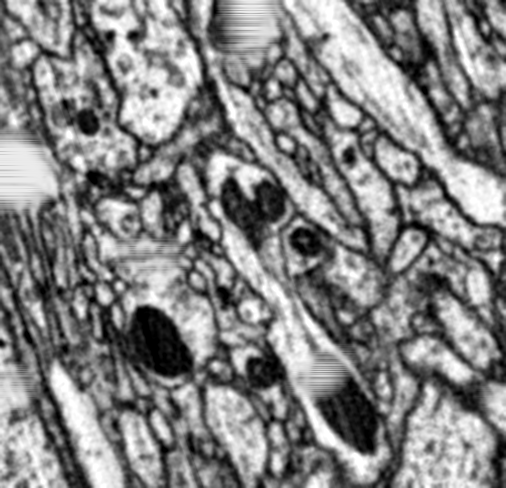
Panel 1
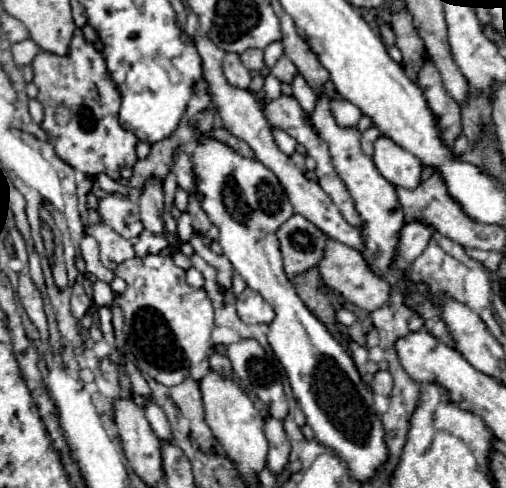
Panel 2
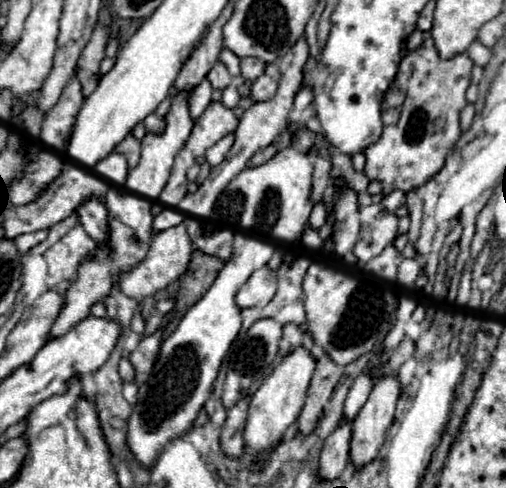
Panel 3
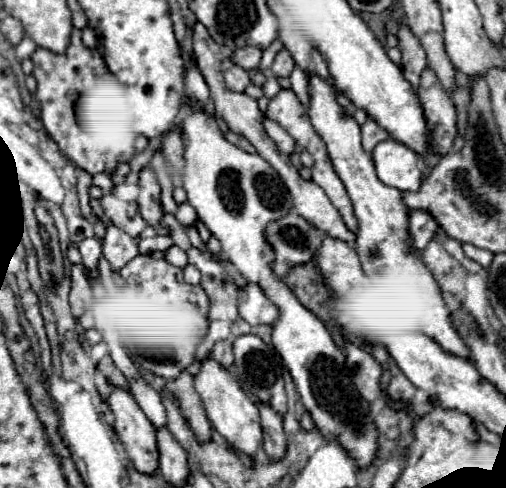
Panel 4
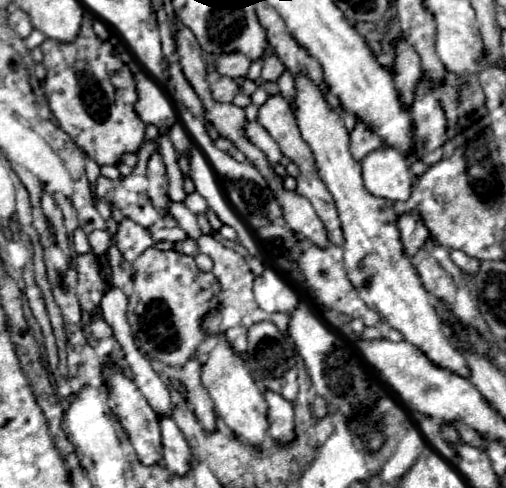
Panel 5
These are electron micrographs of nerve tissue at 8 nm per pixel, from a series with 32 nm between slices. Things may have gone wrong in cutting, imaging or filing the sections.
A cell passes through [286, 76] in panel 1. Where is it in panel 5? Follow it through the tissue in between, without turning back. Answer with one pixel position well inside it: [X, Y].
[274, 68]

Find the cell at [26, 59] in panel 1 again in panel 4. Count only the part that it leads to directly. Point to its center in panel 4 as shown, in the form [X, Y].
[26, 48]

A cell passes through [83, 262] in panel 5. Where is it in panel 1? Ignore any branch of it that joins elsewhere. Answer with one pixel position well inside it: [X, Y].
[81, 304]

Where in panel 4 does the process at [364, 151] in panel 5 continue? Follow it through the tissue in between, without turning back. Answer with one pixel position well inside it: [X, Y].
[372, 133]

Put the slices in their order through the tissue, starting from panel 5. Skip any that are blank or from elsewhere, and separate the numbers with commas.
5, 4, 3, 2, 1

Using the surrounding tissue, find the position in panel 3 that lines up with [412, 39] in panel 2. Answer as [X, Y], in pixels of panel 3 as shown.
[89, 50]

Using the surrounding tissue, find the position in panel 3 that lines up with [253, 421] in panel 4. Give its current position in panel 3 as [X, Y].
[256, 410]

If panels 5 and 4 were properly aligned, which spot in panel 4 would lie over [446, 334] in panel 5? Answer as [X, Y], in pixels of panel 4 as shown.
[457, 325]

